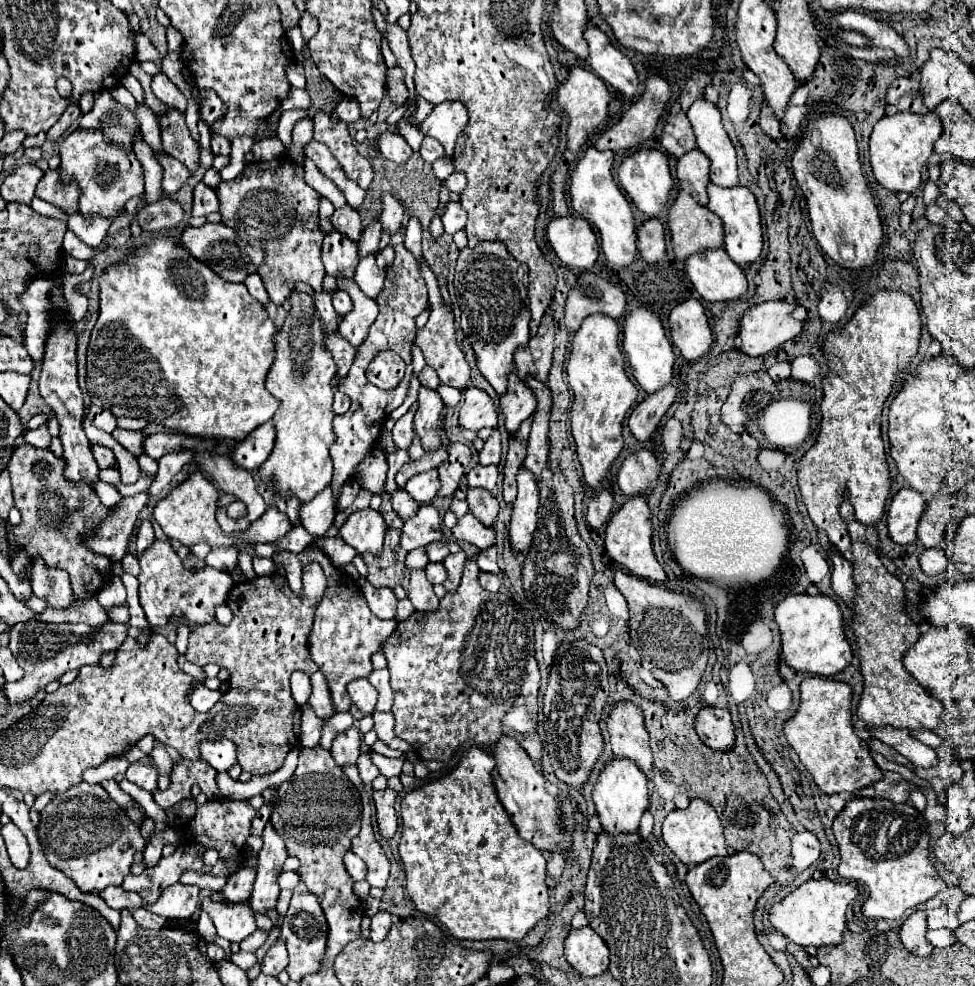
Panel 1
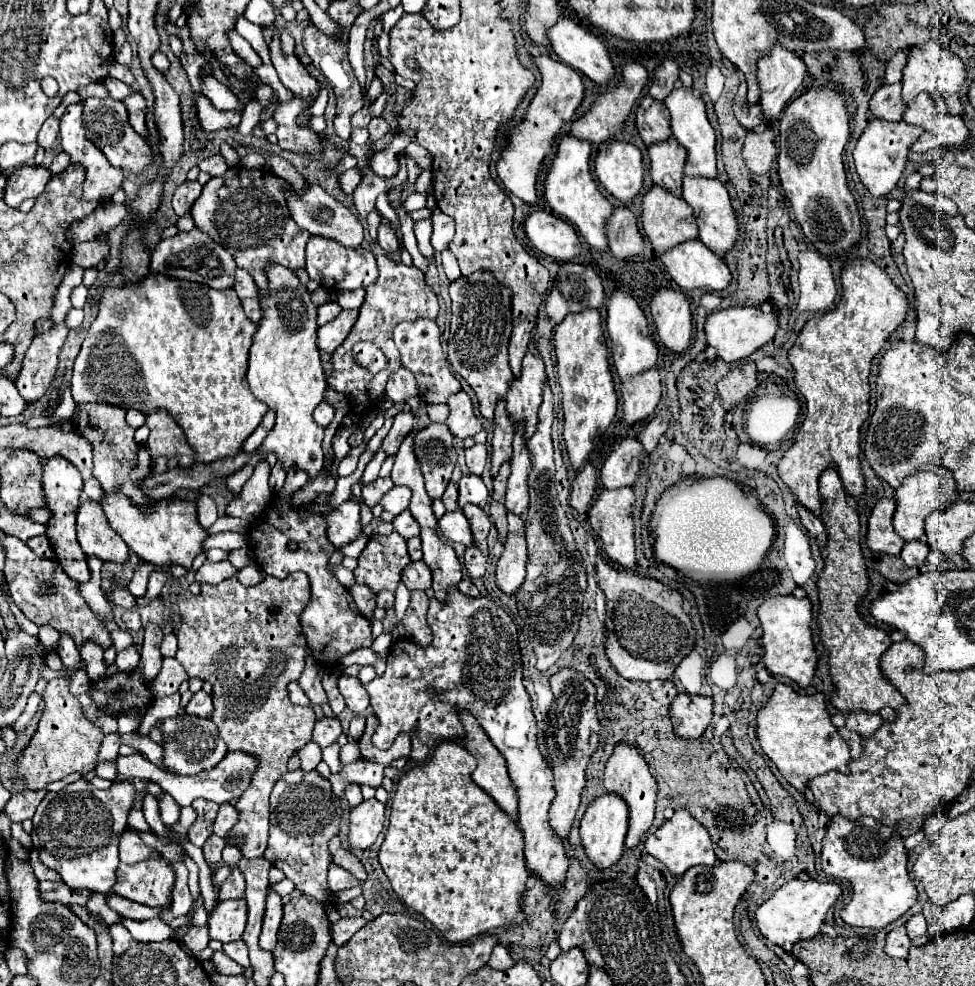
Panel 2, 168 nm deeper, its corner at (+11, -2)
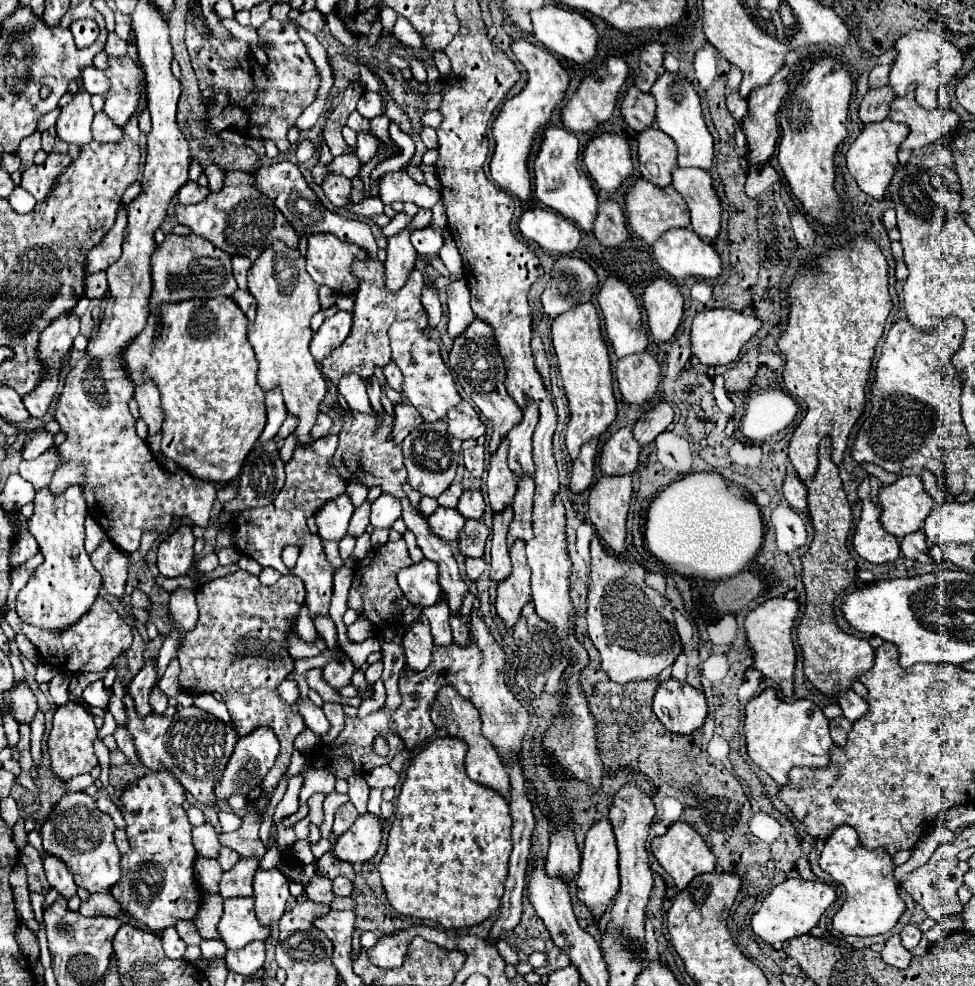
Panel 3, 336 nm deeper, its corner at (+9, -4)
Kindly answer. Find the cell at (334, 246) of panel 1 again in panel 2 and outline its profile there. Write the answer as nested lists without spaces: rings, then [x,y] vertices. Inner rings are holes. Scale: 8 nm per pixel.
[[[311,236],[307,242],[307,274],[327,290],[355,290],[367,288],[377,278],[377,264],[373,252],[367,252],[363,248],[349,250],[329,238]]]

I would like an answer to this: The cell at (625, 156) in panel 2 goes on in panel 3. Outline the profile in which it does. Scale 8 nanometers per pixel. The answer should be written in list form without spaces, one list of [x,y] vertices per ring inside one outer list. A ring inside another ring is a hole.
[[[597,134],[583,150],[583,162],[597,188],[615,192],[631,174],[633,162],[629,144],[617,134]]]

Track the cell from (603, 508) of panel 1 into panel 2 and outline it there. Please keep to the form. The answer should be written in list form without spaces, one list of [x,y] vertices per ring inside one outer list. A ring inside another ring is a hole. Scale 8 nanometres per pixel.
[[[587,464],[573,480],[573,490],[571,490],[571,506],[579,514],[585,514],[591,508],[595,488],[597,488],[597,474],[595,474],[595,468]]]

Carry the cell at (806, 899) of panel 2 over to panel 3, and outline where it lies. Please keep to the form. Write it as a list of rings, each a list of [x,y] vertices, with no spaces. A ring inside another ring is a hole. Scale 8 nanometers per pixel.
[[[787,878],[785,882],[777,884],[771,894],[763,900],[761,908],[751,916],[751,928],[755,936],[759,936],[763,942],[775,946],[783,944],[789,938],[807,934],[821,918],[827,906],[831,906],[835,900],[835,890],[821,882],[809,882],[801,878]]]

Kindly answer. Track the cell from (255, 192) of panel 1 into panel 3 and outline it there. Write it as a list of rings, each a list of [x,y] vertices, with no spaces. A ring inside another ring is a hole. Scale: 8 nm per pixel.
[[[227,172],[221,192],[211,192],[207,200],[199,204],[177,204],[175,218],[179,224],[189,226],[193,234],[209,240],[223,252],[249,256],[251,262],[255,262],[263,248],[273,240],[283,240],[293,248],[297,248],[299,244],[299,234],[291,228],[287,218],[271,204],[271,200],[267,200],[267,196],[259,196],[259,192],[255,192],[253,174],[247,172]]]

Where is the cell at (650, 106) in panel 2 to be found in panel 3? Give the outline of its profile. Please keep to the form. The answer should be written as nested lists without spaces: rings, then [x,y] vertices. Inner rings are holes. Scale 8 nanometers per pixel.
[[[629,86],[625,90],[625,96],[621,100],[621,116],[629,128],[635,132],[641,132],[649,126],[653,126],[655,120],[655,100],[651,94],[641,92],[635,86]]]

